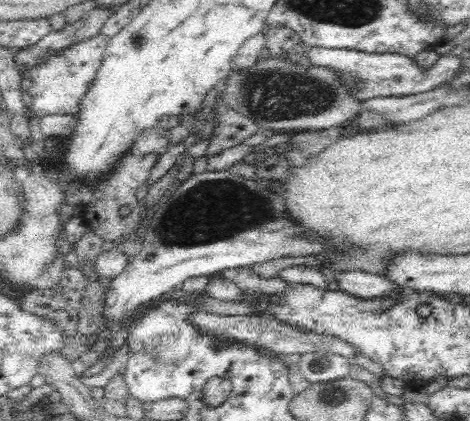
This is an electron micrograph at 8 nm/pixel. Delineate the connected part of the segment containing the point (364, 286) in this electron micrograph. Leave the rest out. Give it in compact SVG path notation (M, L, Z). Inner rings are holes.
M340 271L334 277L340 291L362 299L374 299L392 289L399 289L386 276L364 271Z

